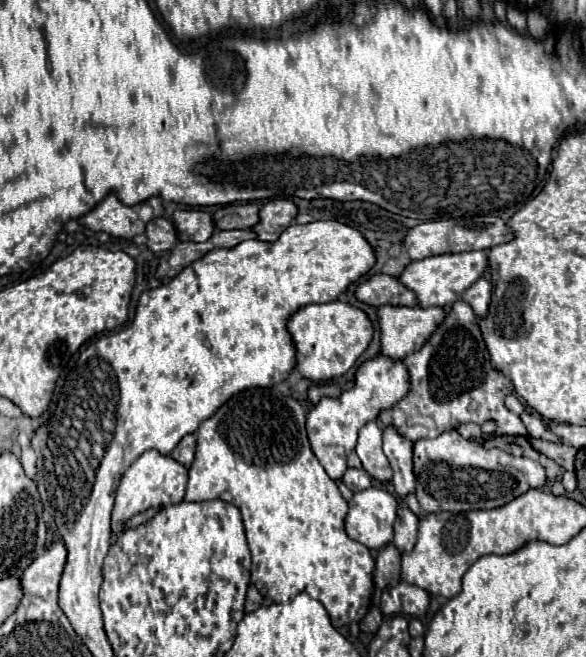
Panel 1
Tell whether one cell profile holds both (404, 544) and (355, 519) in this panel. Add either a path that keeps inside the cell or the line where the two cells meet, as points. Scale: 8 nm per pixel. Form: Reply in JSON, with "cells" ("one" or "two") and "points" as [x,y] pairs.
{"cells":"two","points":[[393,541],[393,527],[396,523],[397,509],[399,508],[399,505],[401,503]]}

